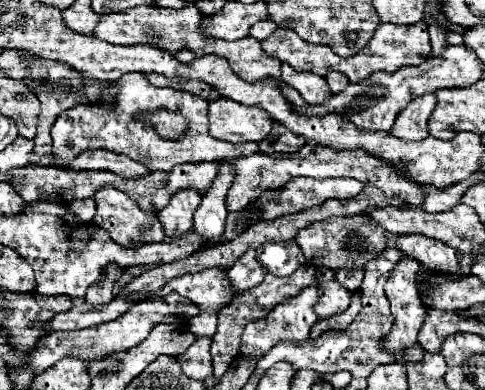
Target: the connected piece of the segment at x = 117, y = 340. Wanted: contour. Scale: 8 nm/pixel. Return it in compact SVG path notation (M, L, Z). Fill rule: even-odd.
M170 293L168 297L160 297L154 301L142 301L132 305L132 309L128 313L124 313L122 317L108 321L108 323L100 323L88 329L80 329L80 331L54 331L46 337L42 337L34 349L34 353L30 353L30 369L34 369L34 373L42 373L44 369L52 367L56 361L60 361L62 357L70 355L82 361L98 361L100 357L106 357L108 353L114 351L128 351L136 345L140 345L148 333L152 331L154 325L158 323L168 323L168 319L172 317L196 317L200 315L200 309L190 303L188 299L182 299L178 293Z

